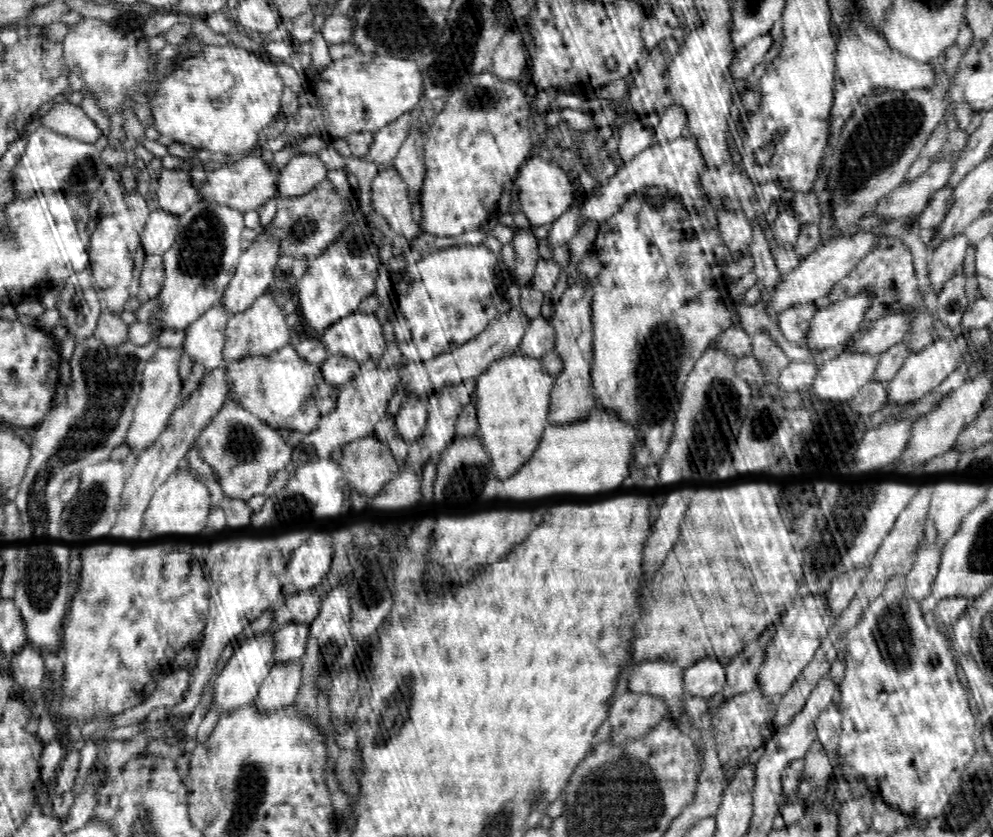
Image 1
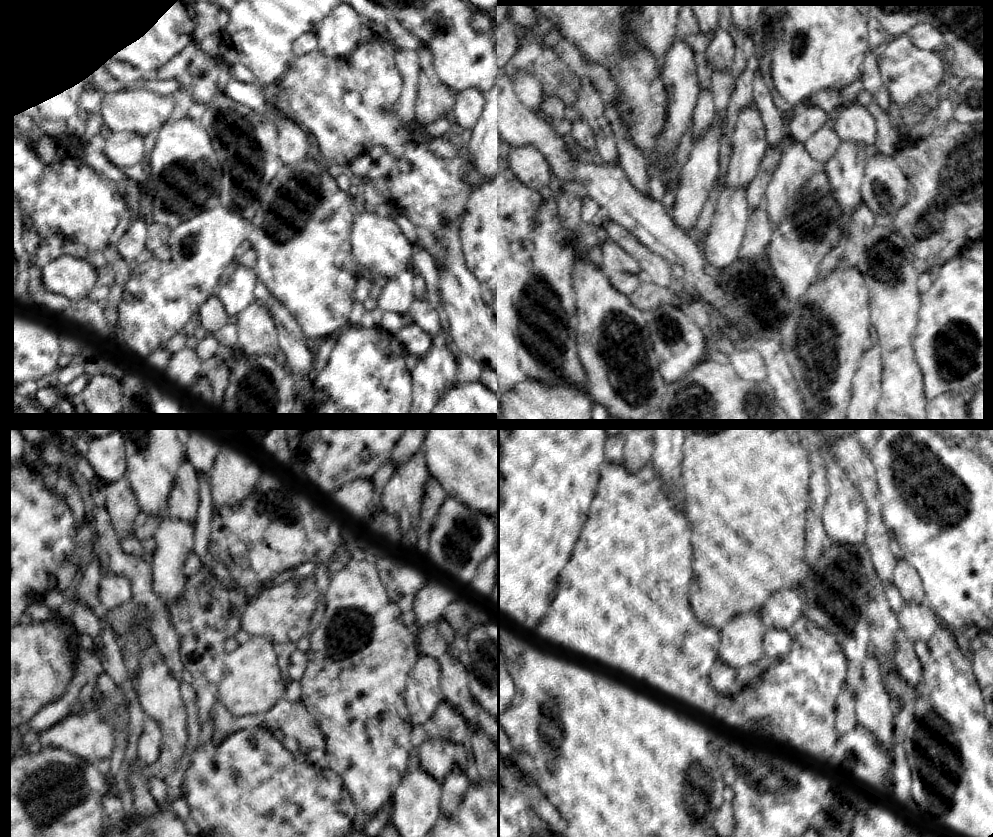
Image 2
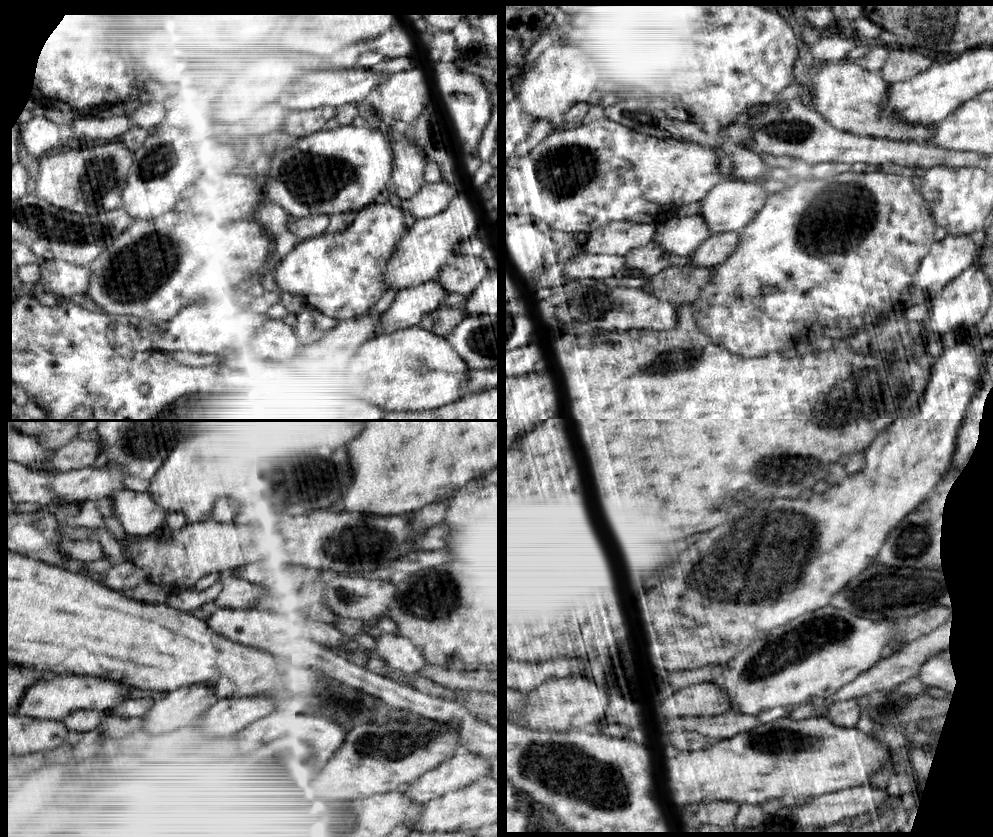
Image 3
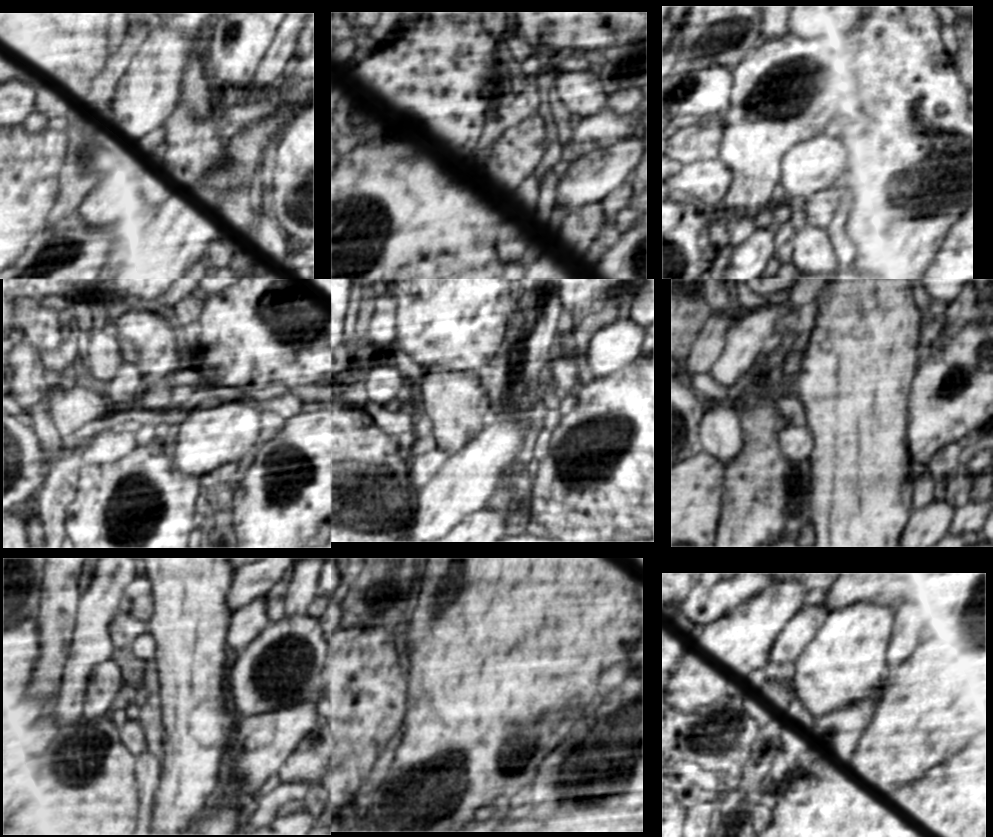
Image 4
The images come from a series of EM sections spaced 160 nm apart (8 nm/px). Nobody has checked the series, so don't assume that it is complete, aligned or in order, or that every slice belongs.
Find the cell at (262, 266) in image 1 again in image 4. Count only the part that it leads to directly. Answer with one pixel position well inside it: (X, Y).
(579, 228)

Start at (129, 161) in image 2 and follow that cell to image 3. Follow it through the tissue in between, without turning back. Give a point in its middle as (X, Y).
(40, 135)

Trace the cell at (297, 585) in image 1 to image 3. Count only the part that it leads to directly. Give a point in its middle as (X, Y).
(618, 237)

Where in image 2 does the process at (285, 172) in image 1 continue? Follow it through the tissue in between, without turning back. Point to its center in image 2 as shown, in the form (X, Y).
(182, 372)

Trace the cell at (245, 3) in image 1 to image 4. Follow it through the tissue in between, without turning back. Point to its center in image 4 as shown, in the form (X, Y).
(580, 92)

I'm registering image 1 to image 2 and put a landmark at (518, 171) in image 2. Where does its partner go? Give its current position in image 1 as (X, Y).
(717, 198)

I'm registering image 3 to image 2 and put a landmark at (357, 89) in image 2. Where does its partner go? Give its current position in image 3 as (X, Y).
(47, 356)

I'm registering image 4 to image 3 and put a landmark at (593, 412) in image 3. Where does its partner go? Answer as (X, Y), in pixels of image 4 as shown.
(494, 564)

